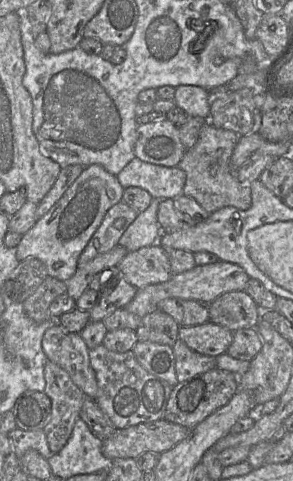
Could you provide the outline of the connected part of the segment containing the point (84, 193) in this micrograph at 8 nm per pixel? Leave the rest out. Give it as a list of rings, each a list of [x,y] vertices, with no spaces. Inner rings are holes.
[[[101,165],[84,167],[58,202],[21,236],[16,247],[17,260],[37,258],[46,266],[48,276],[66,282],[76,272],[79,256],[102,223],[106,212],[122,201],[123,191],[117,176]]]

